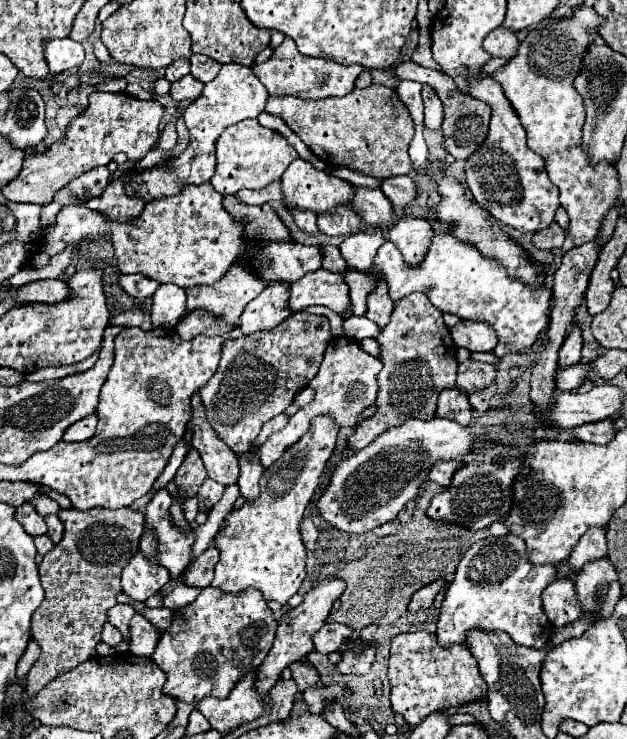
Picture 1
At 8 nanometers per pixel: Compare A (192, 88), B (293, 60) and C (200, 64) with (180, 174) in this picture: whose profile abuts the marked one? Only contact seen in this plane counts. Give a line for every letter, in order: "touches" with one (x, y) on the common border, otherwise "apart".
A: touches (200, 93)
B: touches (259, 81)
C: touches (214, 77)

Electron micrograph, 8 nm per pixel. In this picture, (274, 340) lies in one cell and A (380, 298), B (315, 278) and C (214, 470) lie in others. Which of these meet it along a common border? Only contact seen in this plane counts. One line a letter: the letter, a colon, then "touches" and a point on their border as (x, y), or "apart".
A: apart
B: touches (298, 313)
C: touches (213, 428)

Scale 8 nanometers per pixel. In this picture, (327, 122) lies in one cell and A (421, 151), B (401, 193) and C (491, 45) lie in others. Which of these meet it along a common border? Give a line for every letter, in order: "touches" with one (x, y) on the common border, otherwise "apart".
A: touches (408, 151)
B: touches (395, 175)
C: apart

